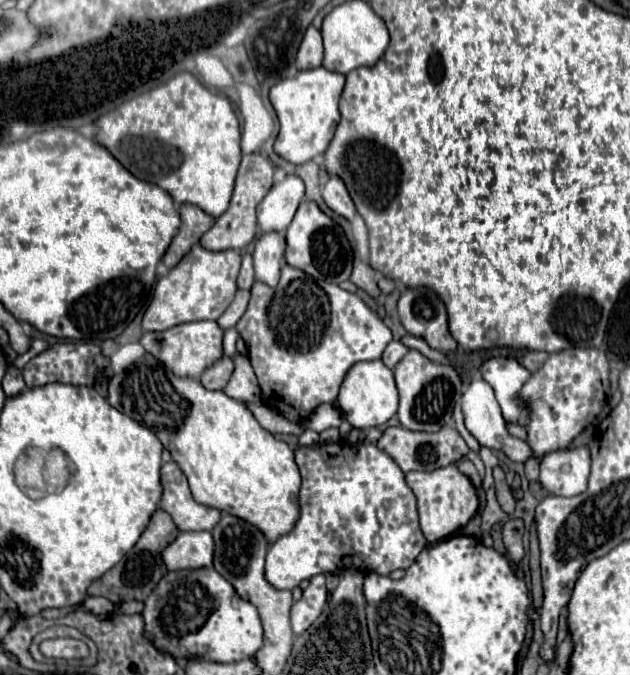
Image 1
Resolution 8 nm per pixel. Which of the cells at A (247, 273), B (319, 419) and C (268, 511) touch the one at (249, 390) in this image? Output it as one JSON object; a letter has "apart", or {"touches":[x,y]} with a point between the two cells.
{"A":"apart","B":"apart","C":{"touches":[233,397]}}

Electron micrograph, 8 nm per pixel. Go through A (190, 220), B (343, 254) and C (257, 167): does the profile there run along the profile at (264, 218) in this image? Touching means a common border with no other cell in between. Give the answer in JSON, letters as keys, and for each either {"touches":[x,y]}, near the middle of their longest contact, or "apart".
{"A":"apart","B":{"touches":[294,215]},"C":{"touches":[257,206]}}

